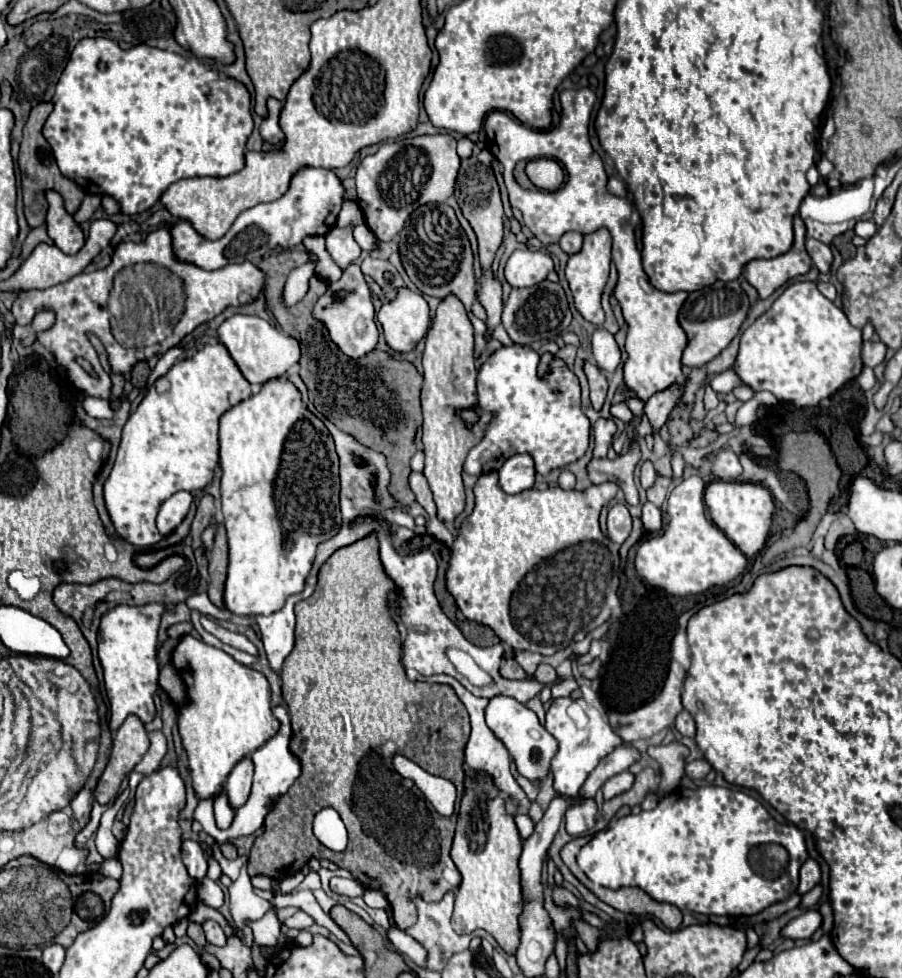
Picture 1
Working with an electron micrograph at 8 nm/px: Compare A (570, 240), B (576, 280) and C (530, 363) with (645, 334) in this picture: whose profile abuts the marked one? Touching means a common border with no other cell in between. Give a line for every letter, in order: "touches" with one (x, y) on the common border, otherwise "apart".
A: touches (570, 231)
B: touches (610, 235)
C: apart

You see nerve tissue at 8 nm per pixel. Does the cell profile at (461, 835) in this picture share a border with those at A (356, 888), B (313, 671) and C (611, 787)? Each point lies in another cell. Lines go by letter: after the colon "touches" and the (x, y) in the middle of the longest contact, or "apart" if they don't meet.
A: apart
B: touches (454, 864)
C: apart

